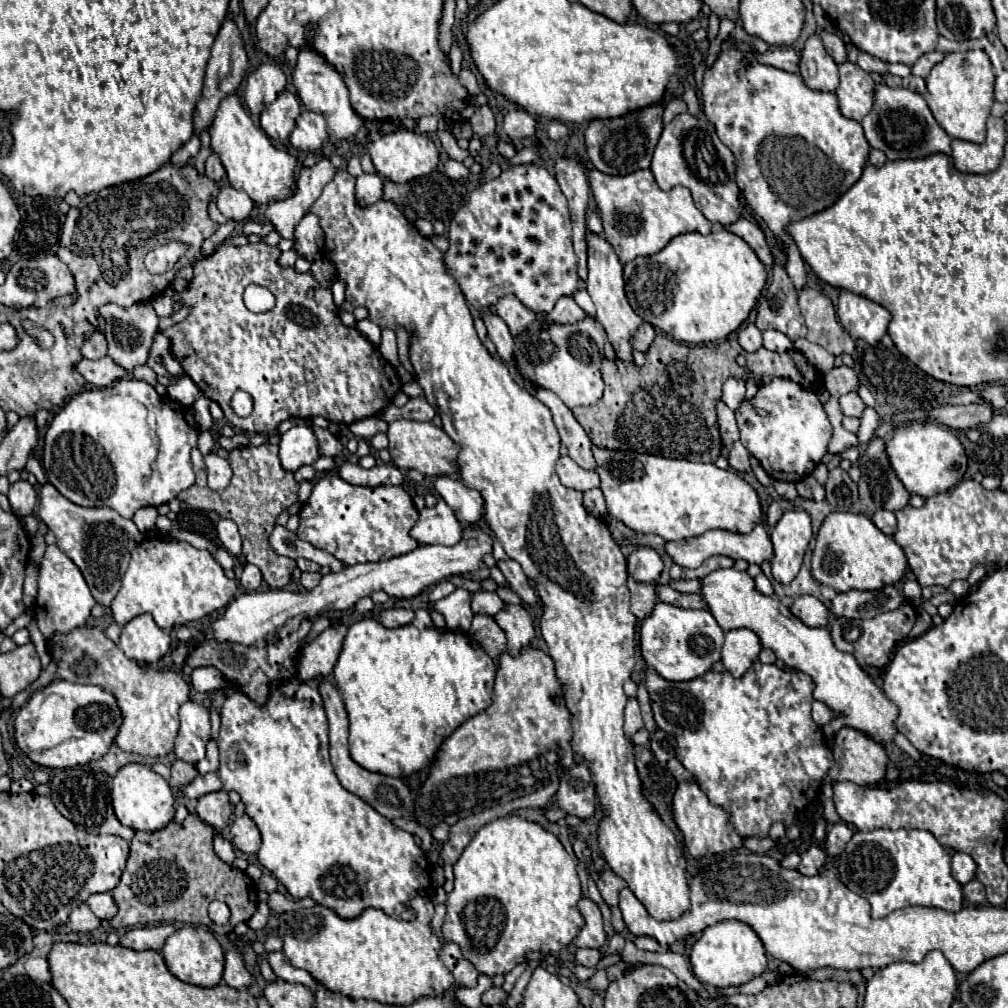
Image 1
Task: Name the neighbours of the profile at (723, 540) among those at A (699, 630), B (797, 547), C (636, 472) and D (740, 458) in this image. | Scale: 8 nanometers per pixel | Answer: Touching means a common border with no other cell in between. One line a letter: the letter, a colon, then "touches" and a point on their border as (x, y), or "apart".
A: apart
B: touches (772, 545)
C: touches (716, 528)
D: apart

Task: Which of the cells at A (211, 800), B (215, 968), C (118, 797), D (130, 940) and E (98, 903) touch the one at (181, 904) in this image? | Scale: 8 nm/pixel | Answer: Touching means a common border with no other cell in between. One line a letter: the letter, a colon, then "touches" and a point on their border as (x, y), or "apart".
A: touches (206, 822)
B: touches (199, 925)
C: touches (154, 830)
D: touches (148, 925)
E: touches (116, 906)

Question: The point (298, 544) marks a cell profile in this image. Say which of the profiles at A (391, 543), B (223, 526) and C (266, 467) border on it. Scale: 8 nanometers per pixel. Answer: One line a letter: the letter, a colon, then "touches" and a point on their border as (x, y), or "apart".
A: touches (321, 548)
B: apart
C: touches (272, 547)

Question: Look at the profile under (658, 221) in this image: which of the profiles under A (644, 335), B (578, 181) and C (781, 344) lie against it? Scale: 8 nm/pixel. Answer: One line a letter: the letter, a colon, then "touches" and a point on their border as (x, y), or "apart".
A: apart
B: touches (589, 184)
C: apart

